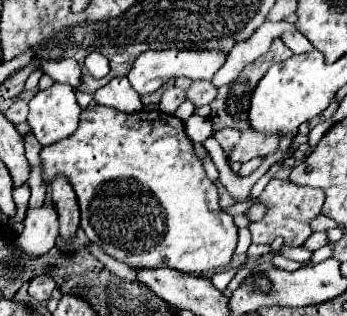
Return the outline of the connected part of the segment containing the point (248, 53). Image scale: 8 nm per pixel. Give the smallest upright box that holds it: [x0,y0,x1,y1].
[212,21,296,89]

